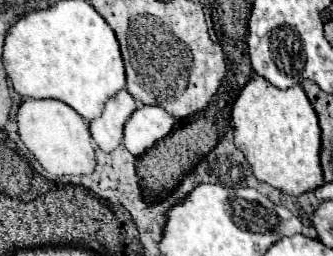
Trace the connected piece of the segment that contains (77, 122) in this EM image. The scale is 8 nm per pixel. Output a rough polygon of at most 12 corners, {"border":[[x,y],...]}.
{"border":[[27,99],[19,137],[53,175],[95,171],[87,121],[57,99]]}

